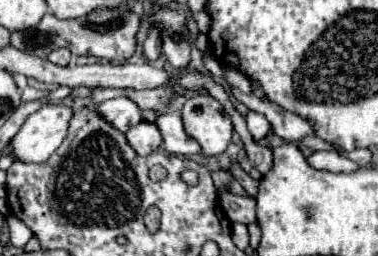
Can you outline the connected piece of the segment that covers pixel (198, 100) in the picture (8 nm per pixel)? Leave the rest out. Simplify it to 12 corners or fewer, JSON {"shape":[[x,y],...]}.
{"shape":[[210,94],[186,100],[182,124],[202,156],[230,144],[232,122]]}

